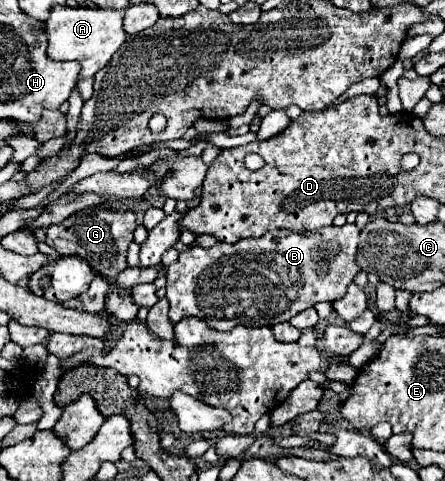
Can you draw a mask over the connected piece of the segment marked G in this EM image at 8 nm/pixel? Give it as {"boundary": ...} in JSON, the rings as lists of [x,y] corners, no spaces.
{"boundary":[[[86,207],[78,213],[72,213],[58,225],[46,229],[46,243],[56,249],[60,255],[78,255],[86,259],[102,277],[114,279],[120,271],[126,269],[126,251],[136,229],[134,211],[112,211],[104,207]]]}

